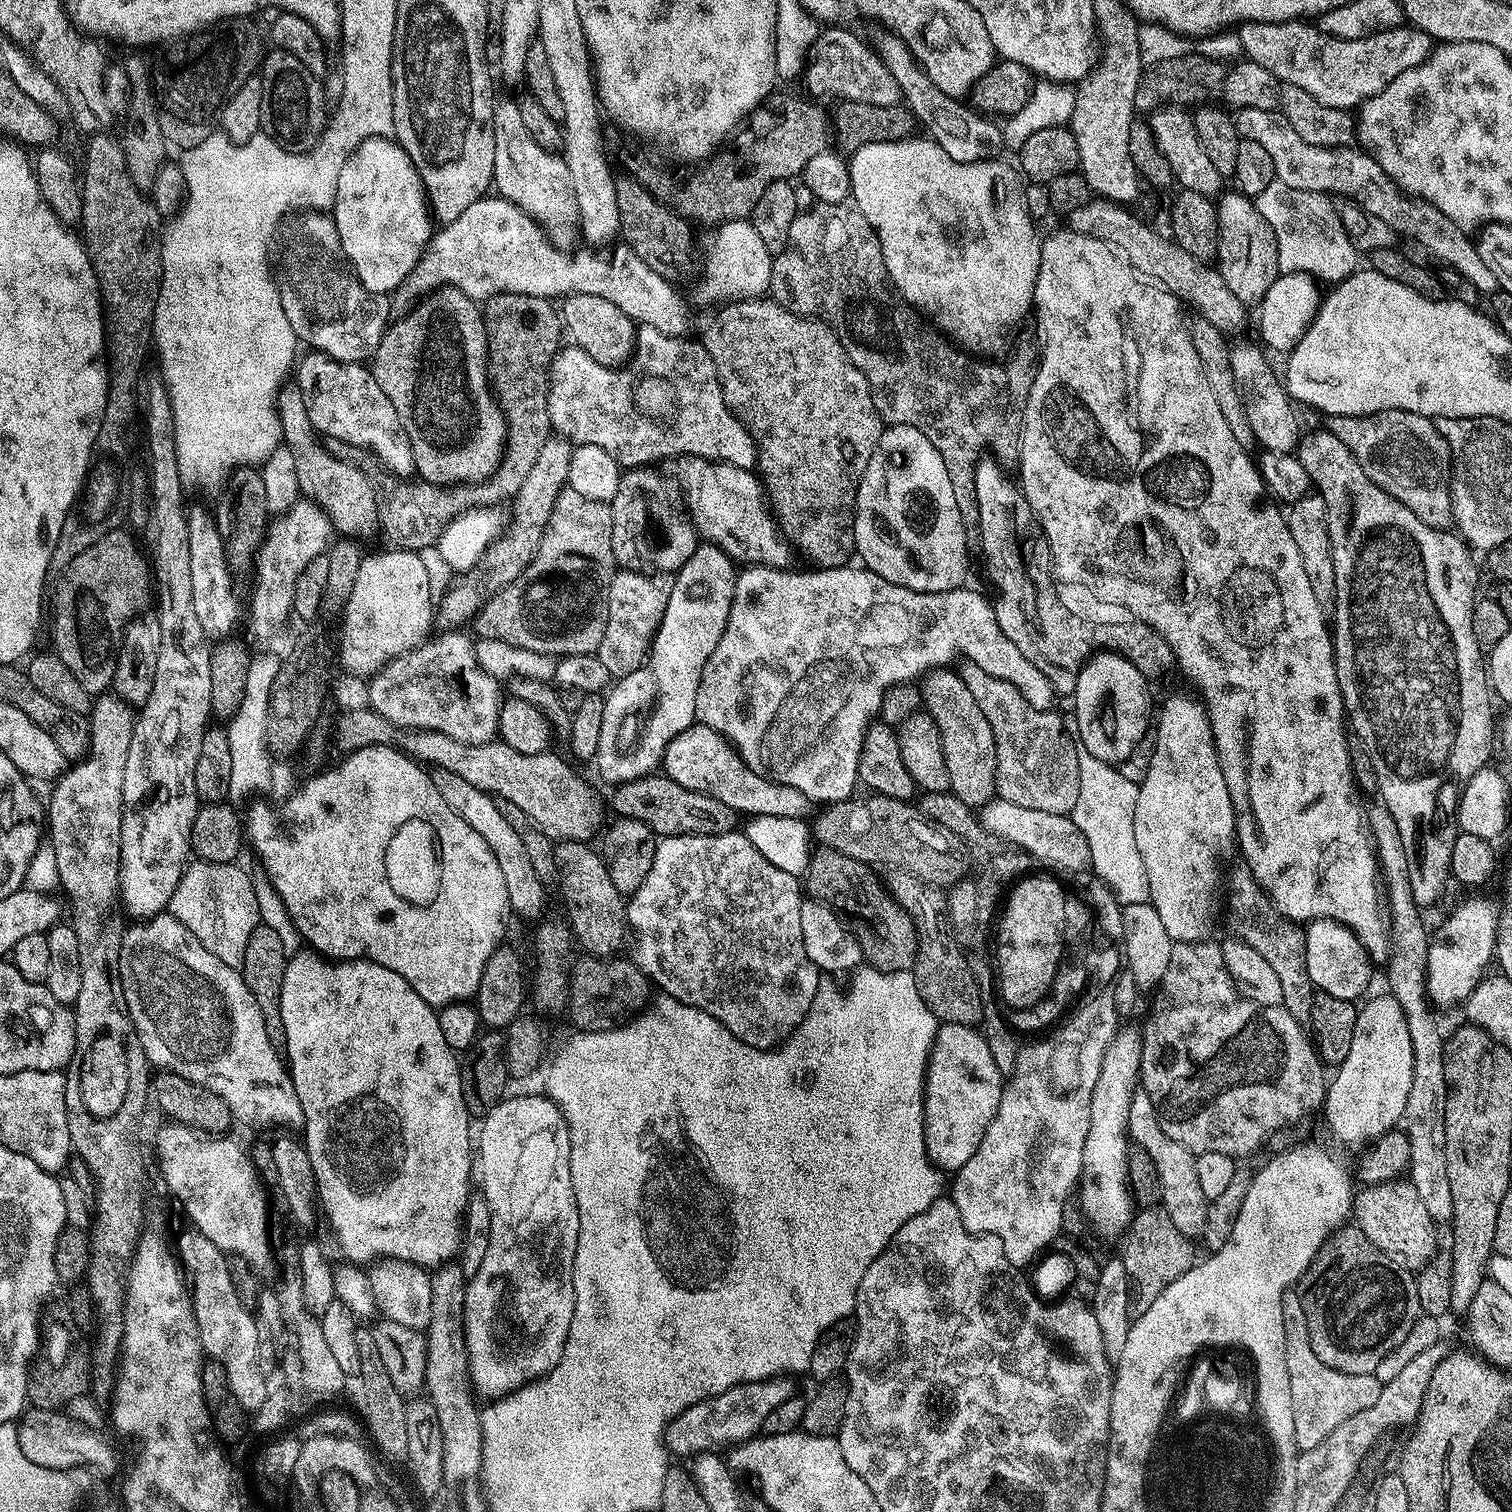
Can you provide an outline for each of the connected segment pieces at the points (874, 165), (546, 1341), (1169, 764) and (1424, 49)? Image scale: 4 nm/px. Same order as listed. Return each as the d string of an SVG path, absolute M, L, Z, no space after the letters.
M905 138L902 140L874 142L870 146L862 146L856 152L851 153L848 160L850 182L852 183L851 199L854 201L855 207L859 208L866 218L866 222L870 222L870 226L878 234L882 258L886 262L888 279L891 280L892 287L913 308L923 313L949 340L959 345L961 349L967 350L980 358L1003 357L1013 347L1014 337L1021 327L1019 324L1027 316L1029 319L1030 313L1033 311L1032 299L1034 298L1034 290L1038 282L1038 270L1040 269L1042 236L1041 233L1036 233L1036 224L1034 222L1036 220L1033 212L1027 209L1026 194L1024 193L1025 181L1022 179L1021 173L1013 165L1012 169L1010 165L1003 164L1000 158L970 161L955 160L946 150L942 150L942 146L938 146L935 140L931 138L916 139Z
M540 1094L540 1096L512 1096L501 1099L492 1112L483 1117L482 1124L484 1129L479 1129L478 1132L478 1180L482 1183L482 1190L486 1194L486 1202L490 1202L490 1242L486 1246L486 1254L482 1258L482 1266L478 1266L478 1270L474 1273L468 1281L468 1289L466 1290L466 1310L464 1311L464 1337L466 1338L466 1350L468 1351L468 1372L472 1375L472 1387L481 1397L484 1398L501 1398L509 1396L512 1392L519 1391L520 1388L525 1388L527 1384L534 1383L535 1380L543 1380L549 1372L554 1370L554 1366L558 1366L558 1362L564 1353L566 1346L566 1338L570 1334L570 1318L574 1318L574 1254L578 1246L578 1202L574 1198L574 1186L570 1178L570 1130L566 1126L564 1116L560 1113L560 1107L548 1099L547 1095Z
M1193 698L1193 700L1168 700L1164 704L1164 709L1160 712L1160 721L1155 721L1154 724L1154 736L1156 732L1156 745L1152 748L1152 757L1148 760L1148 769L1144 772L1144 781L1139 781L1138 787L1140 793L1136 799L1136 805L1132 811L1132 825L1134 826L1134 842L1138 846L1138 854L1142 858L1142 866L1146 870L1146 878L1150 882L1150 903L1154 906L1154 910L1158 910L1158 918L1162 918L1162 923L1166 926L1166 934L1170 934L1172 941L1181 940L1182 942L1190 942L1191 940L1203 940L1205 939L1206 933L1204 932L1208 928L1208 919L1212 916L1212 895L1216 892L1216 859L1220 856L1220 851L1227 846L1228 843L1233 843L1234 837L1236 836L1236 811L1232 805L1232 799L1230 798L1230 790L1226 790L1226 778L1222 778L1222 766L1220 765L1220 759L1216 753L1216 747L1212 741L1212 727L1208 721L1208 713L1204 711L1204 705L1199 699Z
M1302 20L1286 22L1246 22L1239 25L1242 53L1265 70L1270 70L1280 84L1299 86L1314 94L1326 106L1355 109L1378 94L1402 70L1410 70L1426 59L1434 41L1422 29L1411 26L1391 28L1366 38L1343 40L1326 34L1319 26Z

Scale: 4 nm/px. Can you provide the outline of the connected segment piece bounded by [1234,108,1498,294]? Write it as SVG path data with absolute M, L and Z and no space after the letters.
M1241 108L1235 113L1234 119L1241 138L1258 142L1269 152L1270 159L1274 161L1276 179L1286 182L1286 186L1331 194L1333 197L1345 196L1363 208L1371 219L1386 222L1386 226L1390 226L1401 237L1422 242L1433 261L1456 270L1473 283L1480 294L1497 291L1494 274L1490 274L1490 266L1482 262L1469 233L1450 222L1450 218L1446 218L1446 214L1442 214L1442 210L1434 205L1401 192L1388 177L1386 170L1382 170L1382 166L1378 166L1375 158L1367 152L1356 146L1327 148L1302 142L1302 137L1294 130L1294 126L1290 126L1290 122L1286 122L1286 118L1276 110Z

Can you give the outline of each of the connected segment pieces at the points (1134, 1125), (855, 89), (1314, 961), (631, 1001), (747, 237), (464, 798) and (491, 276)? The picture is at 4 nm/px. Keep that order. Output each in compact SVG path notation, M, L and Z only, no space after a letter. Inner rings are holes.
M1138 1090L1132 1099L1128 1134L1135 1143L1144 1147L1146 1154L1150 1154L1150 1158L1154 1161L1154 1166L1162 1178L1160 1204L1166 1210L1166 1214L1170 1214L1174 1226L1178 1226L1178 1230L1182 1230L1182 1234L1190 1238L1203 1237L1210 1202L1206 1194L1202 1194L1198 1182L1196 1156L1190 1150L1186 1150L1186 1146L1174 1142L1174 1138L1170 1138L1166 1130L1162 1130L1162 1122L1154 1110L1154 1102L1150 1102L1150 1098L1143 1090Z
M825 27L821 31L820 35L817 36L814 46L808 52L808 63L804 70L804 75L802 77L803 83L808 83L808 92L807 95L812 98L820 98L816 96L836 96L835 98L841 98L845 100L854 100L856 102L866 102L870 106L890 106L891 104L897 103L901 99L900 87L896 85L896 79L890 74L890 70L886 70L886 66L882 62L880 55L876 53L875 48L872 47L871 43L859 40L854 33L851 32L848 28L827 28Z
M1321 920L1307 925L1307 970L1313 989L1334 994L1334 998L1346 998L1353 1002L1365 995L1372 980L1372 964L1364 944L1352 933L1353 929L1339 920ZM1360 996L1360 997L1359 997Z
M591 954L583 957L585 960L580 965L575 965L570 976L568 989L567 1011L572 1012L572 1020L581 1032L605 1032L617 1027L621 1022L627 1021L637 1010L643 1009L648 1000L650 981L642 969L637 968L631 959L616 960L620 958L601 958Z
M747 219L726 220L712 236L708 253L704 256L704 277L700 280L700 292L708 300L731 302L755 300L763 297L772 286L773 253L766 250L758 230Z
M440 770L434 776L436 789L440 792L440 797L448 803L448 807L452 808L460 815L467 824L474 826L474 830L478 830L478 834L482 834L482 838L486 838L486 846L490 846L490 850L494 850L494 858L498 858L498 867L502 870L502 878L506 882L506 894L510 894L510 906L513 913L518 917L525 916L526 919L536 922L541 919L540 916L544 912L544 907L548 904L548 892L545 881L538 878L538 874L534 874L534 866L530 866L530 854L526 854L526 846L522 846L522 838L518 838L514 826L510 826L510 822L506 822L506 818L502 818L502 810L498 810L496 800L482 788L474 787L470 782L466 782L466 778L460 778L458 774L447 770Z
M499 194L485 195L483 200L474 202L458 214L458 218L447 221L444 228L435 233L428 241L423 256L414 266L414 270L401 282L400 287L390 296L390 312L399 318L412 311L414 305L421 298L434 292L438 288L457 288L462 290L472 300L483 302L503 292L510 294L530 294L543 300L555 301L556 296L567 298L574 294L598 294L598 298L606 298L606 302L614 302L622 314L626 314L637 325L654 326L654 330L662 330L668 336L683 337L688 328L688 304L680 297L680 292L673 281L654 274L638 254L634 254L628 247L622 246L618 258L603 260L592 252L569 254L563 248L556 248L548 240L536 222L522 211L514 202L504 199Z

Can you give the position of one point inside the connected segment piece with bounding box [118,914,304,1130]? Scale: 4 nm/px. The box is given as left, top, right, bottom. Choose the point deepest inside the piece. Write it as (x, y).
(195, 1016)

